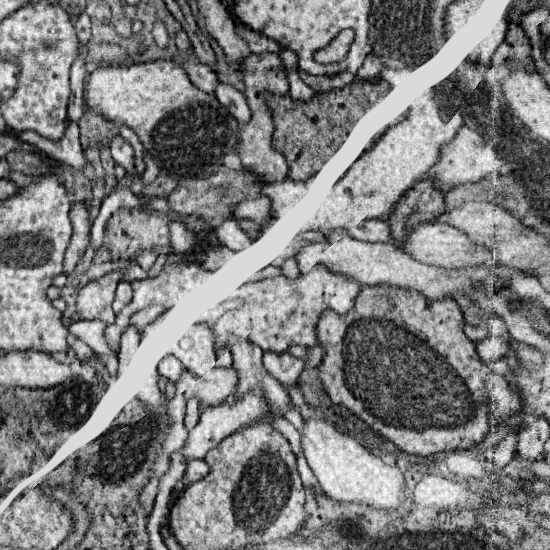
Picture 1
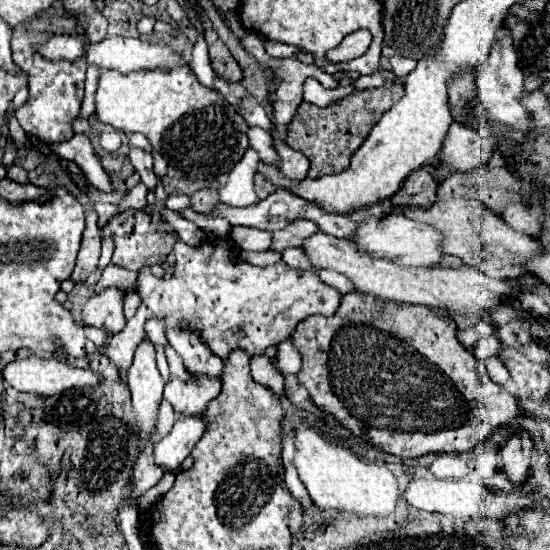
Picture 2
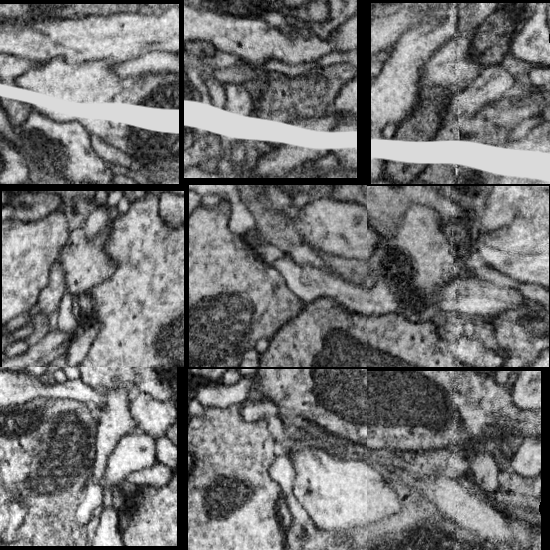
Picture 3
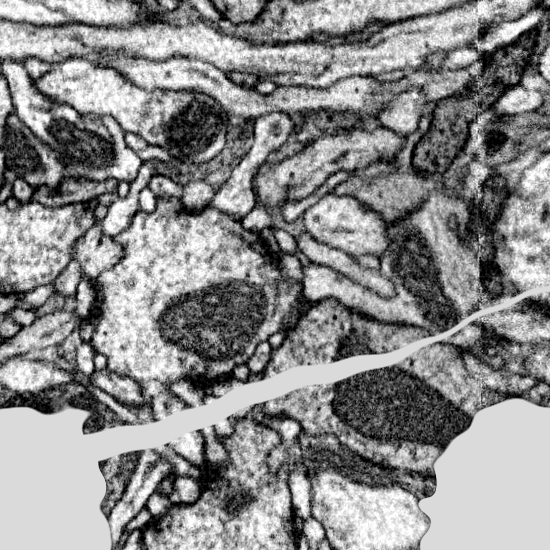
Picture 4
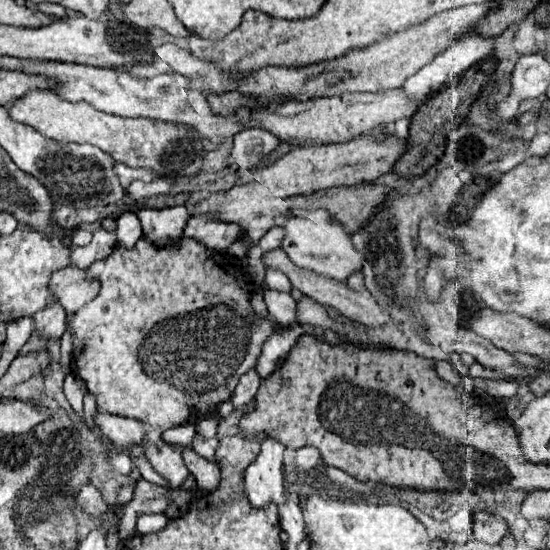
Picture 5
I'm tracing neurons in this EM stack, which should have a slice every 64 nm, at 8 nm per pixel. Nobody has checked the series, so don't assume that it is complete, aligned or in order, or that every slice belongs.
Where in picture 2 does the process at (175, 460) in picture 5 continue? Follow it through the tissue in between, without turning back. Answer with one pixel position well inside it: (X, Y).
(188, 399)

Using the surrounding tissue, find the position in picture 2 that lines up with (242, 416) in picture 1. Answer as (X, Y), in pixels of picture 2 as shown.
(227, 414)

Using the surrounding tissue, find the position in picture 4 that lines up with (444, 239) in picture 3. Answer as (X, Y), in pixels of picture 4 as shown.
(471, 243)

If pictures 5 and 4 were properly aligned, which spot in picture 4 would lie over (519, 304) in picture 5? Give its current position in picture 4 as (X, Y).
(544, 301)

